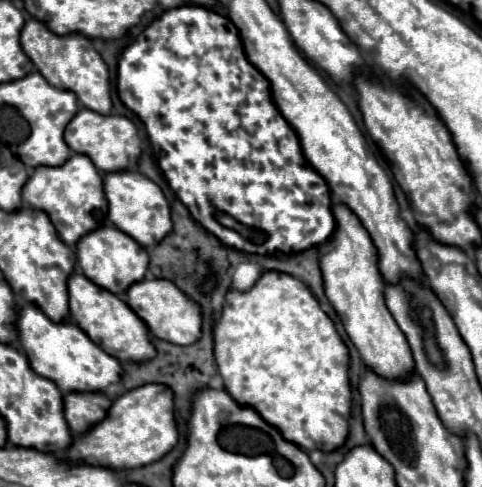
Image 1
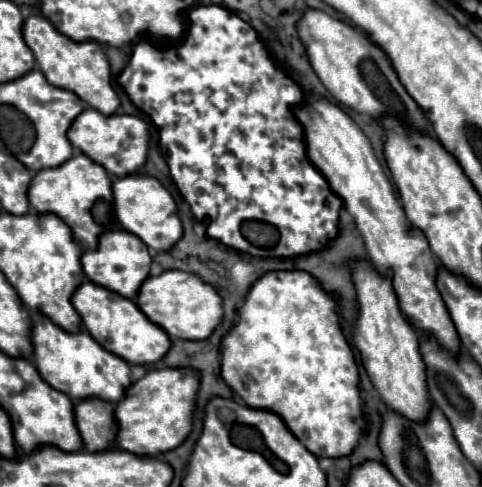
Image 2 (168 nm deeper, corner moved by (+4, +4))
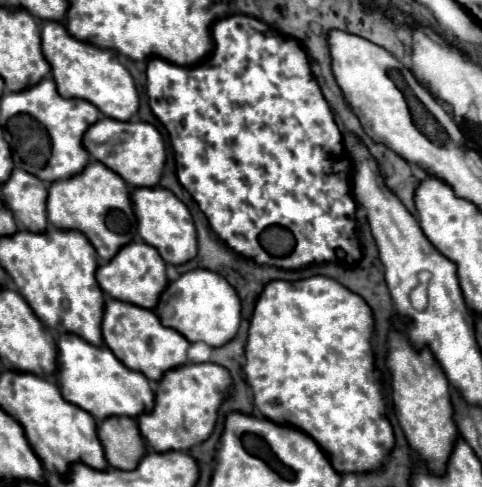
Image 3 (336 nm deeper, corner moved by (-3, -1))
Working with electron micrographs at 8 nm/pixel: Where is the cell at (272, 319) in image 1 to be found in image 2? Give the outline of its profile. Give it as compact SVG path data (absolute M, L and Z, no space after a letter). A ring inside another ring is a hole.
M271 271L253 283L239 311L239 323L223 341L221 377L249 407L277 413L289 431L317 457L349 455L367 431L359 393L359 371L341 331L337 299L307 271Z

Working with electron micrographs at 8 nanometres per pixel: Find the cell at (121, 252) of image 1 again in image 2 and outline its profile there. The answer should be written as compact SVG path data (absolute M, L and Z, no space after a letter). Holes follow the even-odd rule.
M123 229L107 231L105 235L101 235L99 247L95 251L85 251L81 257L81 265L83 265L83 271L89 281L93 281L95 285L101 285L109 291L115 291L127 299L131 299L139 293L141 283L149 277L151 261L153 259L149 255L145 243L141 243L141 239L137 239L137 235L123 231Z

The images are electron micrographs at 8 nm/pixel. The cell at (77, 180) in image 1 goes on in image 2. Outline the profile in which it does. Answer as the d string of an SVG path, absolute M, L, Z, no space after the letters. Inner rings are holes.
M83 153L73 155L59 167L41 169L31 181L29 203L37 213L55 213L57 217L61 217L73 229L75 241L81 243L85 251L97 249L99 235L109 231L115 221L109 211L113 203L111 177L101 165L93 163Z

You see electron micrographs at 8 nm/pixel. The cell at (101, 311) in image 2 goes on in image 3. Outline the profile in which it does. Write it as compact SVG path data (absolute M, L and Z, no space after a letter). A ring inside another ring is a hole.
M106 298L104 302L102 338L122 364L126 364L130 370L142 372L148 380L160 380L164 372L182 366L186 362L186 350L190 346L190 342L176 330L162 326L152 310L114 298Z

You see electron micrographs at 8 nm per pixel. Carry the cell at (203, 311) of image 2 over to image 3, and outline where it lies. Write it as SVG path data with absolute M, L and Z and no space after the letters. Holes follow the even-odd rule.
M202 268L190 270L178 280L170 282L160 294L154 312L164 326L180 332L188 342L206 342L212 348L230 342L240 326L238 294L220 274Z

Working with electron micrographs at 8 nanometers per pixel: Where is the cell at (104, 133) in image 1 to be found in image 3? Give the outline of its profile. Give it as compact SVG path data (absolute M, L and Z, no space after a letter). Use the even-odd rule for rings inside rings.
M102 118L86 130L82 142L94 160L114 170L118 176L124 178L126 184L134 188L142 188L142 186L156 186L160 182L162 168L166 162L166 148L162 134L152 124Z

